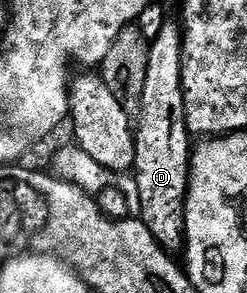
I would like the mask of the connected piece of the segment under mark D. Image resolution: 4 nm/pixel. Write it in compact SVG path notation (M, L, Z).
M167 22L159 34L149 44L147 54L147 73L141 85L143 97L139 100L139 121L133 124L135 141L135 196L139 199L138 219L149 230L159 247L167 254L175 254L185 244L185 201L189 179L189 156L183 153L183 144L178 140L175 129L175 112L183 107L183 84L180 83L181 66L185 53L182 49L181 28L178 23Z

